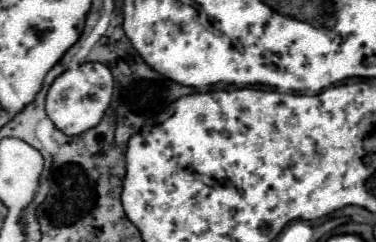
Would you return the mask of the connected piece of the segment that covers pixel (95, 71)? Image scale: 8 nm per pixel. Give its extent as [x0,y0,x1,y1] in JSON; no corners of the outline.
[47,62,113,136]

